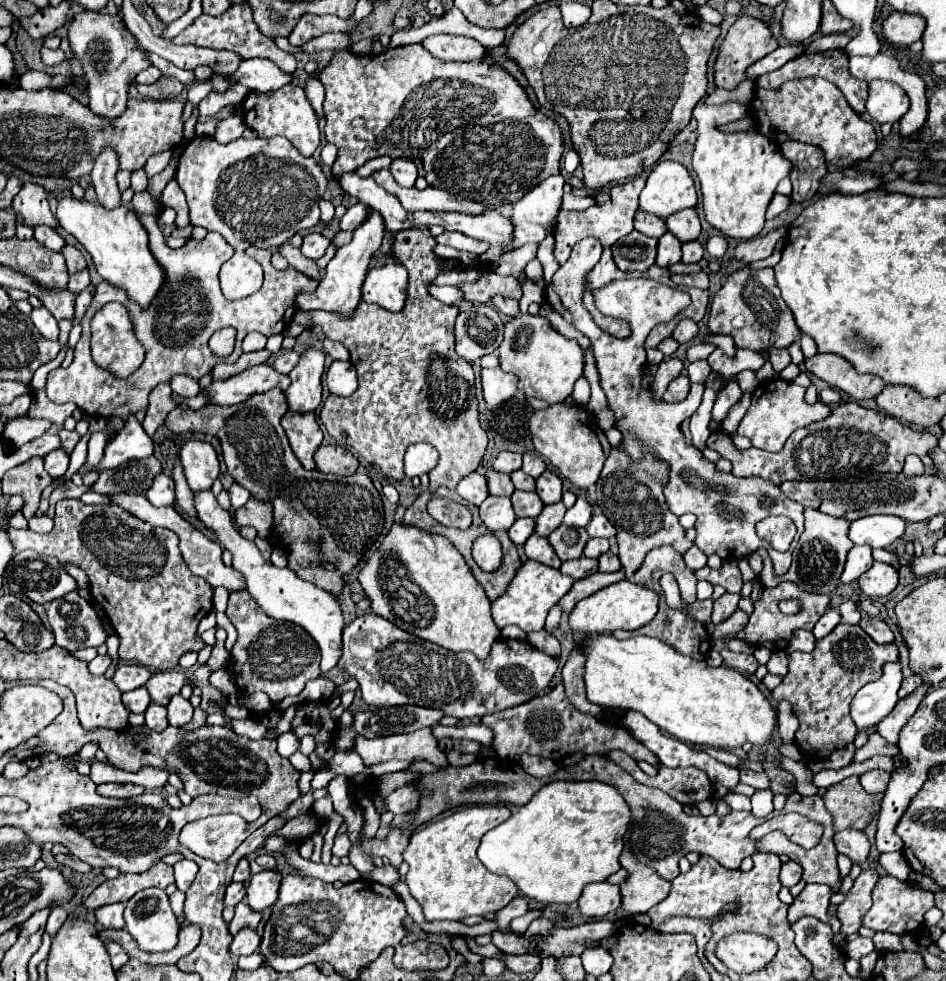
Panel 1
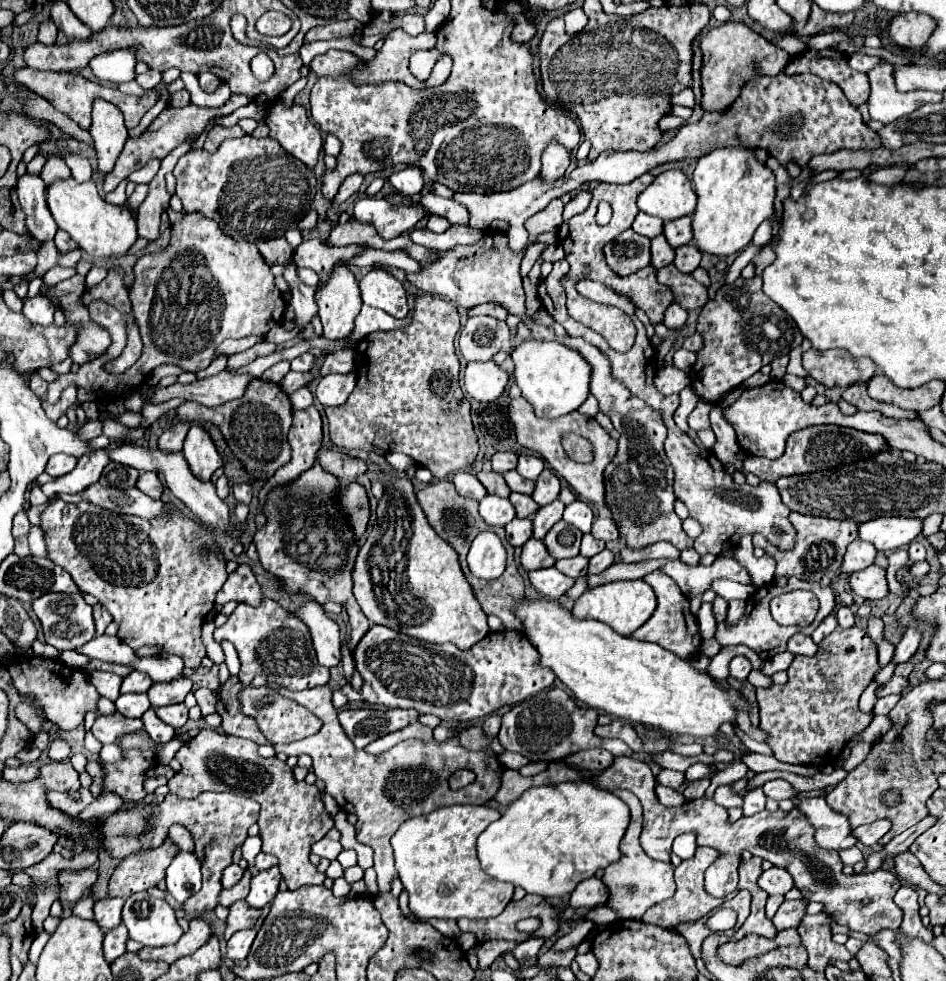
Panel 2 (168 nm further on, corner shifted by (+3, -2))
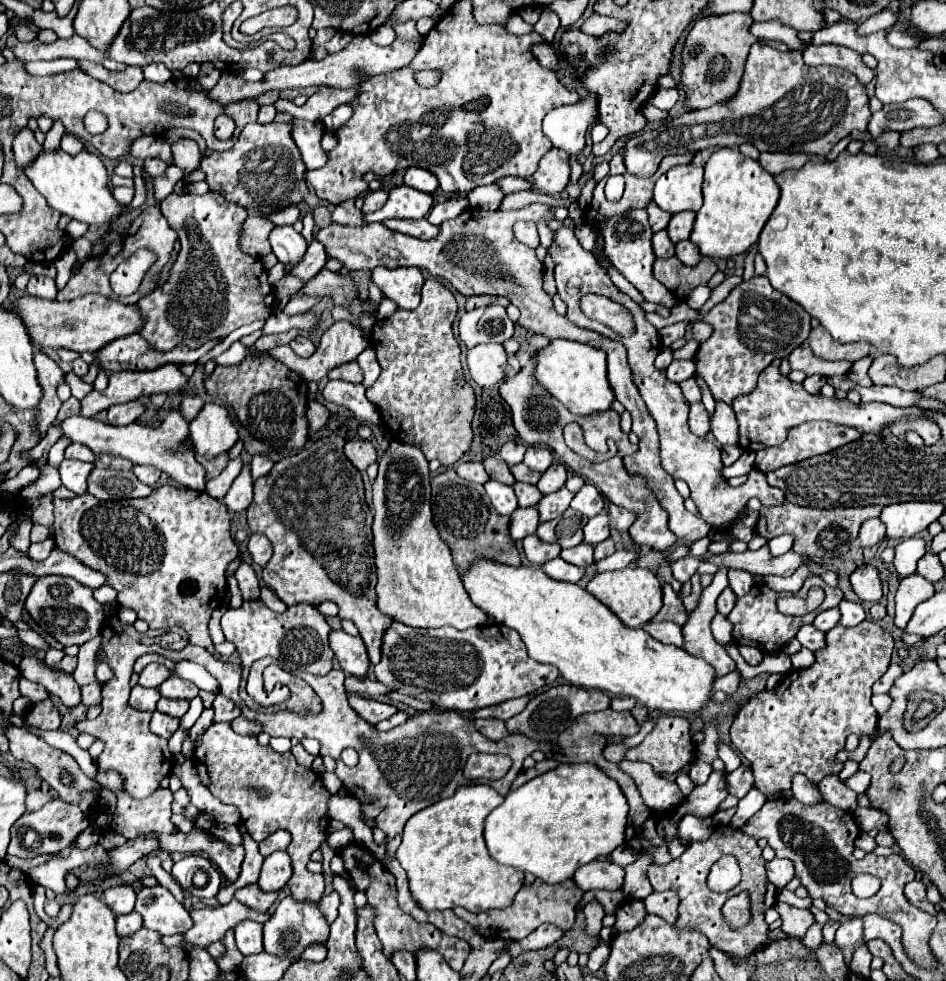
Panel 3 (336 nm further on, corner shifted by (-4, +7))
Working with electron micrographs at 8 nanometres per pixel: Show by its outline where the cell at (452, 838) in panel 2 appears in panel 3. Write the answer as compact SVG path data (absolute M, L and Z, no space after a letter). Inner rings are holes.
M469 785L457 789L449 799L441 799L421 809L403 829L397 861L409 875L409 891L423 911L465 907L471 913L509 907L523 887L523 873L493 863L483 841L485 817L503 803L503 797L489 785Z

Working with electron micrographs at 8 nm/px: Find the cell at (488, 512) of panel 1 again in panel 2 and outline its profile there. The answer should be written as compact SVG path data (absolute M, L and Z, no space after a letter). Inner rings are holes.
M490 494L480 502L480 514L490 526L506 526L512 518L516 518L514 506L508 498L498 498Z

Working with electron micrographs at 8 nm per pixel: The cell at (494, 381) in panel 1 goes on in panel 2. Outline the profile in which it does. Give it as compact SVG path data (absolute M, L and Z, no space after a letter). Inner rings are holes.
M492 360L468 362L464 372L464 388L478 402L496 400L508 384L508 372L504 372Z

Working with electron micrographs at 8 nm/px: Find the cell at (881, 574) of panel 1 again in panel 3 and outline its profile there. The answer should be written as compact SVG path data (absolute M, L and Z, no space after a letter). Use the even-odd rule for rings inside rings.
M859 565L851 575L851 585L863 601L875 603L881 599L881 577L879 569L873 565Z

